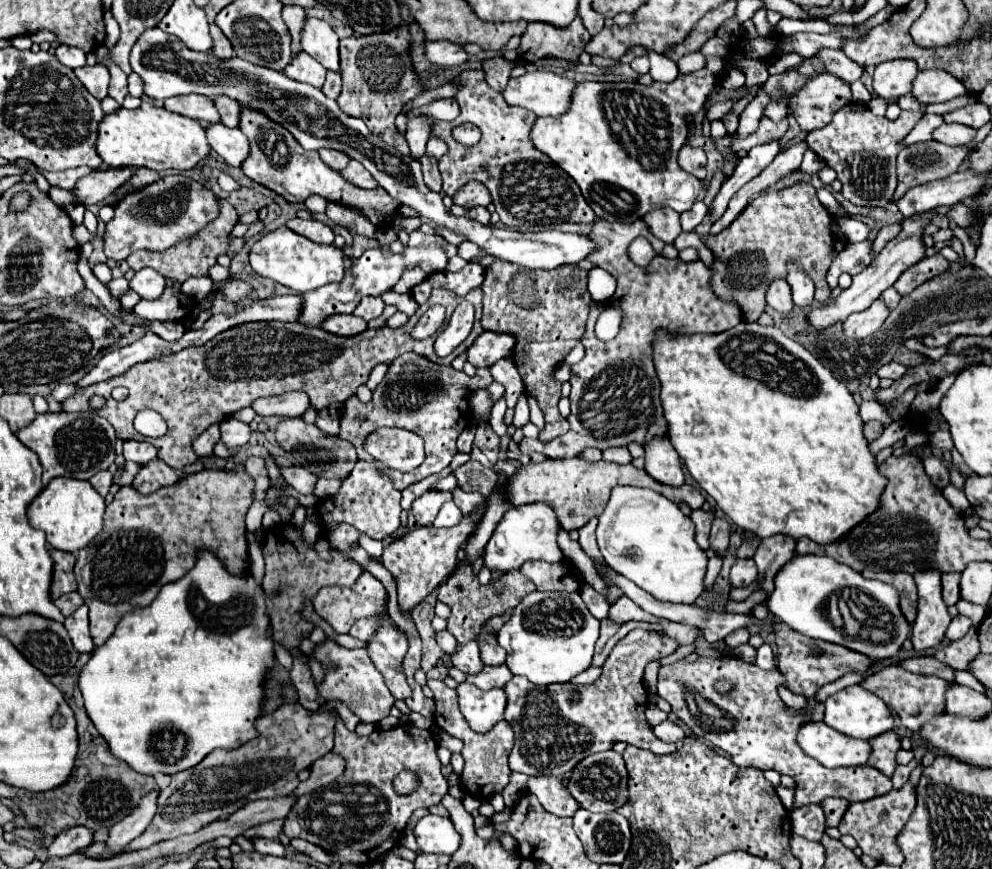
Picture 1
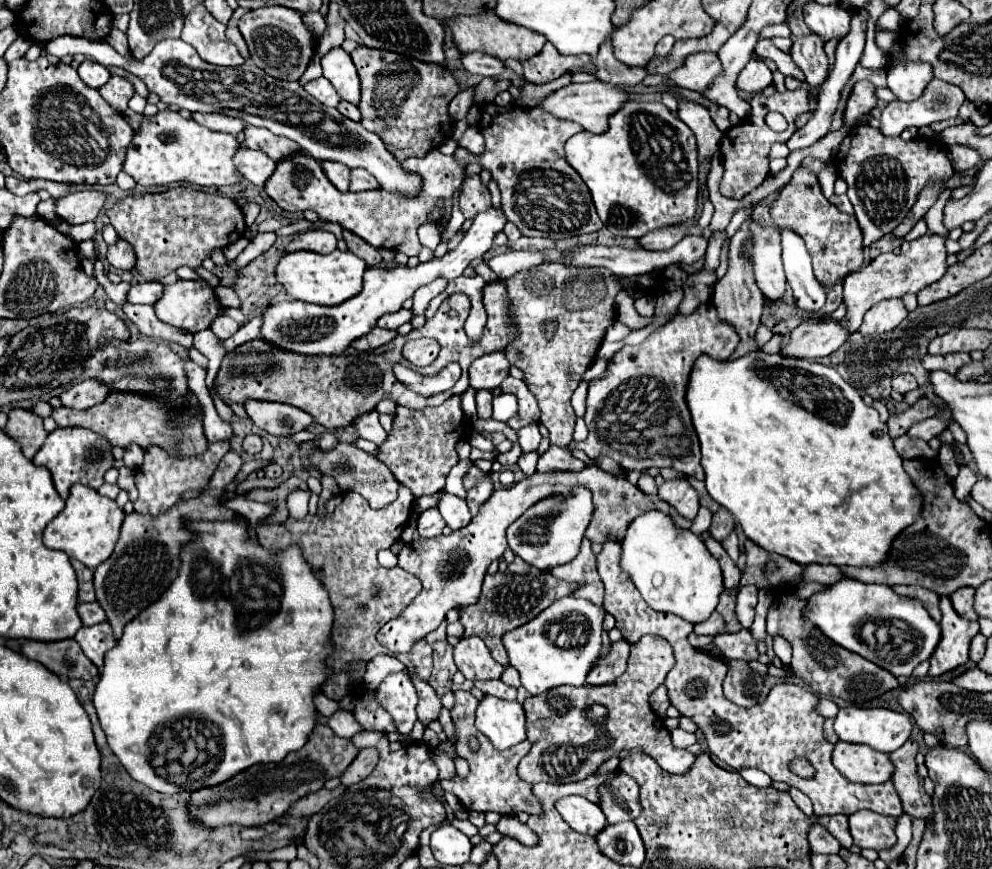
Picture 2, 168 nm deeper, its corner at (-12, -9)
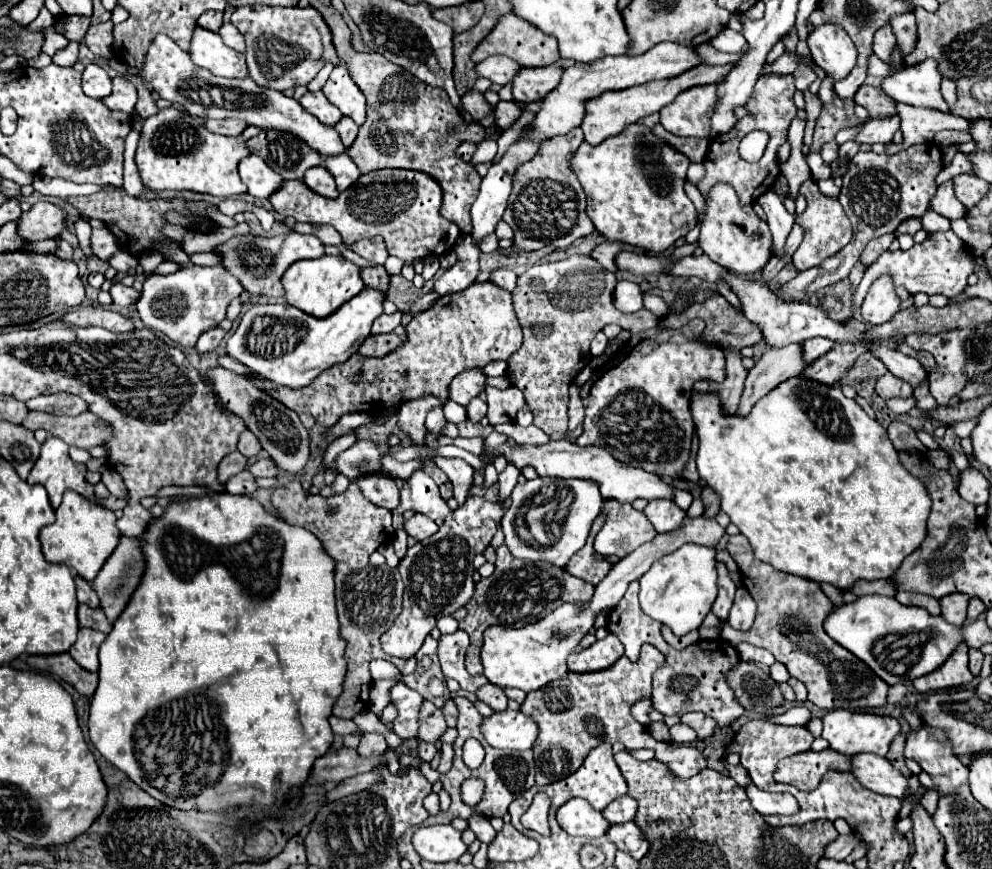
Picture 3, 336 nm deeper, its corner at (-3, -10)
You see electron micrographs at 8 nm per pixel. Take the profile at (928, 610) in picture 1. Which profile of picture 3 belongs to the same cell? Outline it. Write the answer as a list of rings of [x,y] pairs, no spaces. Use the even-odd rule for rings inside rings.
[[[959,645],[959,647],[961,649],[955,649],[955,653],[951,653],[951,657],[939,669],[935,669],[935,673],[927,673],[927,677],[917,677],[913,681],[915,689],[921,693],[929,693],[929,691],[969,683],[973,675],[969,673],[967,667],[967,645]]]

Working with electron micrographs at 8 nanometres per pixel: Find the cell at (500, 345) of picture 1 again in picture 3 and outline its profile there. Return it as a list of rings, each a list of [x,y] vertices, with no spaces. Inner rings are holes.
[[[467,369],[467,373],[459,373],[459,377],[451,381],[449,397],[459,405],[467,405],[473,397],[483,393],[485,385],[487,385],[487,375],[483,373],[483,369]]]

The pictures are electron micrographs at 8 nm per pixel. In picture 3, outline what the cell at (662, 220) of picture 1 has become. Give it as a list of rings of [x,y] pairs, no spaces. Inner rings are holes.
[[[605,241],[605,243],[597,245],[597,247],[591,251],[591,257],[593,257],[595,261],[599,261],[601,265],[605,265],[609,271],[613,271],[611,259],[613,259],[623,247],[625,247],[623,243],[617,243],[617,241]]]

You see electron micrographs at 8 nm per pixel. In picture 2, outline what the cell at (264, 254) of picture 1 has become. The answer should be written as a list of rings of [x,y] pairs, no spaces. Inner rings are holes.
[[[334,250],[332,254],[314,254],[314,252],[292,252],[284,254],[276,266],[276,280],[286,288],[294,300],[312,302],[320,306],[336,306],[344,300],[356,296],[362,290],[362,274],[366,270],[364,260],[352,256],[350,252]]]

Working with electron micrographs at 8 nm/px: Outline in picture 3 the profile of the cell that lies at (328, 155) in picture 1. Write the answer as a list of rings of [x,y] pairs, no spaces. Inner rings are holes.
[[[321,165],[307,169],[303,181],[305,181],[315,193],[319,193],[319,195],[323,195],[323,197],[335,199],[335,197],[339,195],[339,191],[337,191],[337,187],[335,187],[335,179],[333,179],[331,173],[329,173],[325,167],[321,167]]]

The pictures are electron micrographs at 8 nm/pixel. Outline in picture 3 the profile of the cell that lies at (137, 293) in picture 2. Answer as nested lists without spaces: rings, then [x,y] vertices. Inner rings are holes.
[[[115,283],[111,287],[111,297],[113,297],[113,303],[117,307],[129,307],[129,305],[137,303],[137,299],[141,297],[141,293],[137,289],[133,289],[133,287],[125,287],[121,283]]]

